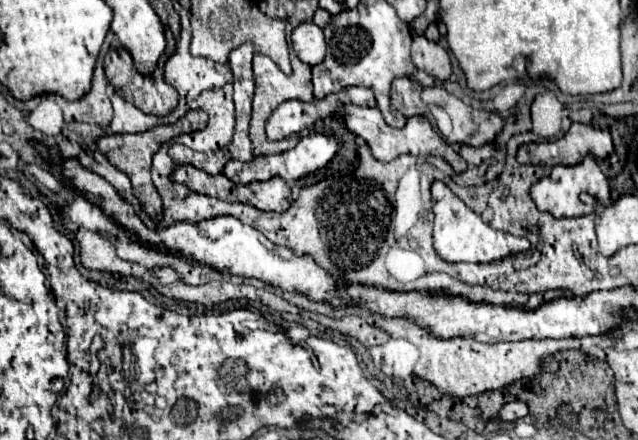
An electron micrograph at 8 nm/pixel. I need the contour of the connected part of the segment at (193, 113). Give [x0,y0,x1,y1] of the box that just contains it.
[97,110,207,220]

